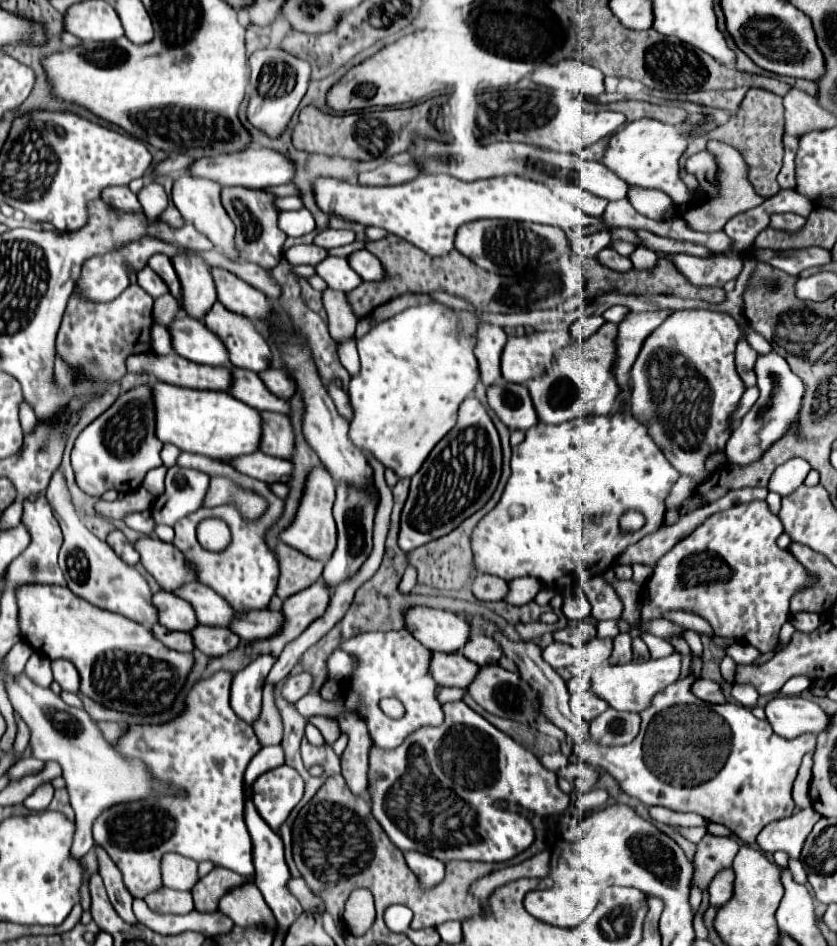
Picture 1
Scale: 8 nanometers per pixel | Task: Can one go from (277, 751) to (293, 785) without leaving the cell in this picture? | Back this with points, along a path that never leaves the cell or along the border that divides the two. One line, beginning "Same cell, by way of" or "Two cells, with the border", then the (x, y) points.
Two cells, with the border (250, 788), (261, 774), (285, 765)

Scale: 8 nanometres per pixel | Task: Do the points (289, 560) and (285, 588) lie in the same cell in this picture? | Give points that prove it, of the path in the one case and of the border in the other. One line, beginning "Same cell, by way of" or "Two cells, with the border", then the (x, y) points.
Same cell, by way of (286, 574)

